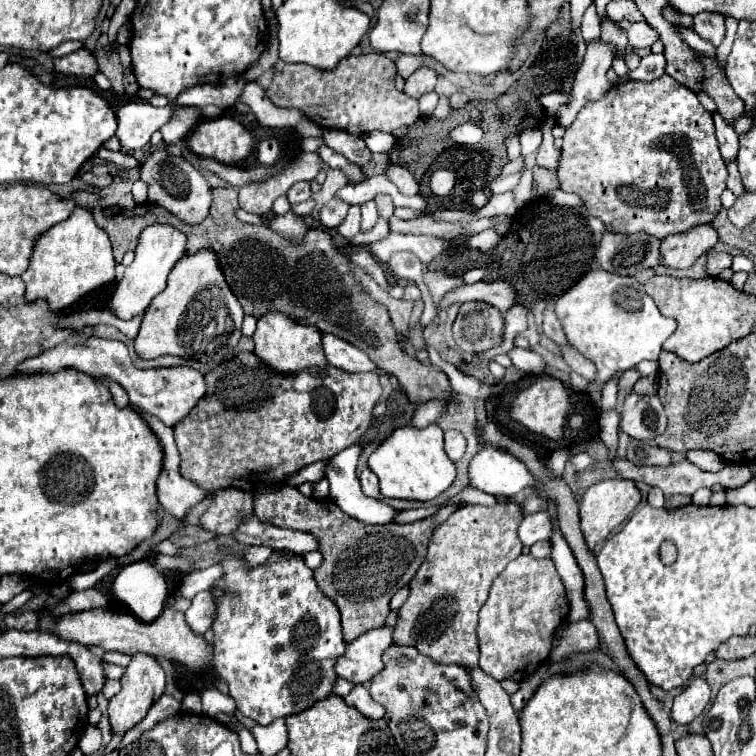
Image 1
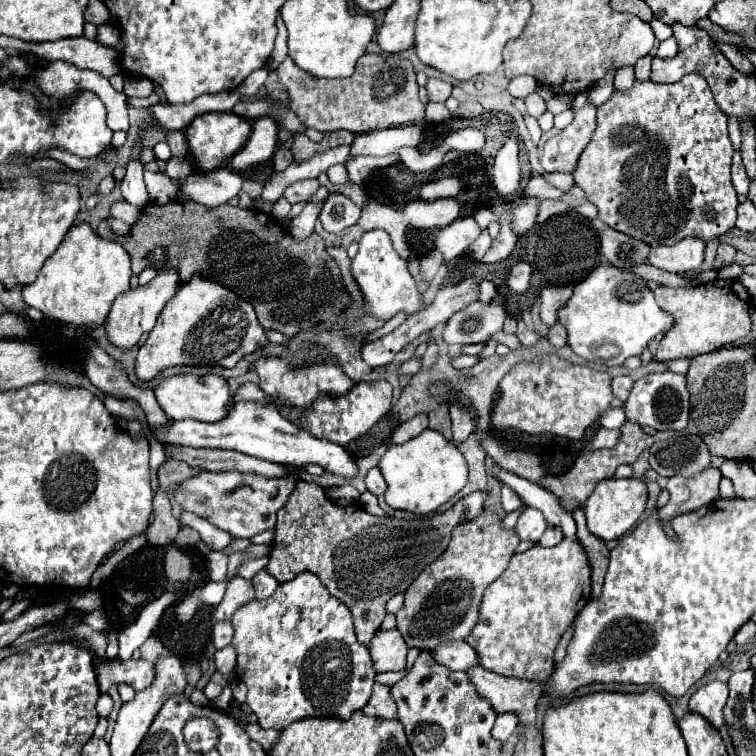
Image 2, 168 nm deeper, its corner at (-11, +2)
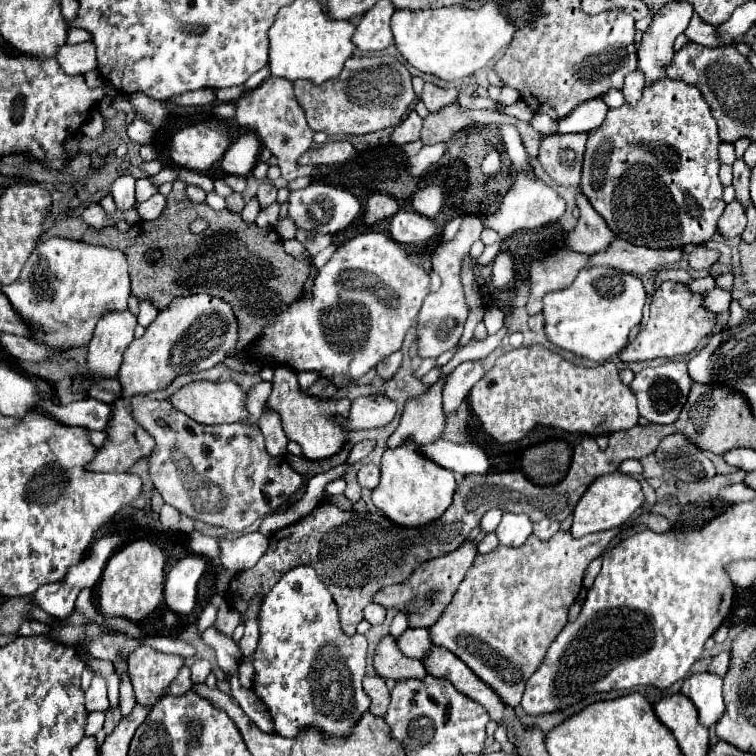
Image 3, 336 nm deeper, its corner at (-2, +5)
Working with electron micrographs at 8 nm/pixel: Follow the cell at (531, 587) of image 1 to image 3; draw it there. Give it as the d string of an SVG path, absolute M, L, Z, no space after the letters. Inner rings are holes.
M644 511L636 521L580 539L558 531L558 535L546 543L530 535L518 549L500 545L486 555L478 553L450 605L428 629L432 643L444 645L458 655L496 691L504 705L520 705L526 681L538 669L538 663L542 663L546 647L550 647L568 621L568 611L582 589L582 577L588 563L602 555L622 529L646 525L648 517L650 513Z

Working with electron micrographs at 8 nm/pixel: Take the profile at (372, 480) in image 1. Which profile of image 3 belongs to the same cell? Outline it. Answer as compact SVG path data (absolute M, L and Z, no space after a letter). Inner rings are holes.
M360 465L358 469L358 483L362 487L368 487L368 489L374 489L380 481L380 469L376 465Z

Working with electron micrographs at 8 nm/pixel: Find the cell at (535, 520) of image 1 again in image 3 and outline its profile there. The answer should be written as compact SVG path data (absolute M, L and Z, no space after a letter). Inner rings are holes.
M504 513L500 525L496 527L496 535L500 545L506 547L520 547L532 533L532 521L528 515L516 515L516 513Z

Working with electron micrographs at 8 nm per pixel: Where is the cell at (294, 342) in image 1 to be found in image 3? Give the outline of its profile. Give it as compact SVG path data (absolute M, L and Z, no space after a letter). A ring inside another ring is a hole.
M277 367L272 380L272 395L268 397L268 405L280 413L284 431L290 441L296 441L302 447L302 455L310 461L328 459L336 455L344 443L348 441L348 431L336 421L336 417L346 417L350 413L350 401L324 401L316 397L308 397L298 387L297 373L288 367Z

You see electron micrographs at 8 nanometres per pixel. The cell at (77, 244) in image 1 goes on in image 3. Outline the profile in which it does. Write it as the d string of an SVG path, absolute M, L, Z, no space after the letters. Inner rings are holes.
M52 237L44 243L40 243L32 251L32 255L26 261L20 277L10 285L2 285L2 293L8 297L14 311L26 323L30 323L30 327L34 329L30 339L40 343L40 345L46 345L56 355L60 355L68 349L88 345L90 339L92 339L94 327L96 327L98 319L104 313L108 313L108 311L126 311L128 297L130 297L128 263L126 263L126 257L122 255L122 251L88 245L88 243L82 243L82 241Z

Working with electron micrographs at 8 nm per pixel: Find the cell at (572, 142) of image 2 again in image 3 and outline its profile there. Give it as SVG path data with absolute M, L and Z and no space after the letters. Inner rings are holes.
M586 133L576 135L552 135L542 141L538 151L538 161L544 171L554 179L554 183L564 187L578 187L584 149L586 149Z

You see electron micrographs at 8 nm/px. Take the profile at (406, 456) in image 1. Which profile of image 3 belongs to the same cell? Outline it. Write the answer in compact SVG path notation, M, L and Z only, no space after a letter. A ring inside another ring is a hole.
M406 443L398 449L388 449L382 457L382 477L372 491L372 503L400 527L422 527L438 519L450 505L456 489L454 473L438 467L434 461L418 455L414 443Z

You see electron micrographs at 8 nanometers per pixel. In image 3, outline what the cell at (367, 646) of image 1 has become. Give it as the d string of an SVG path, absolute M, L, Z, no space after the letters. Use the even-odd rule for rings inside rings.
M386 635L378 643L376 655L374 655L374 669L380 677L392 679L392 681L406 681L406 679L422 681L426 677L426 669L418 659L406 657L398 651L398 647L394 647L392 635Z

